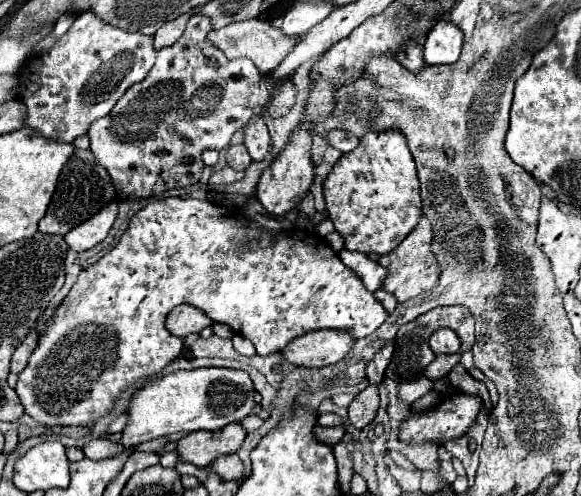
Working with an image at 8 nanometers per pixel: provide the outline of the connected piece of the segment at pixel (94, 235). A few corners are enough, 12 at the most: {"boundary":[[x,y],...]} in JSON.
{"boundary":[[113,200],[85,224],[67,232],[65,242],[75,252],[107,238],[119,208]]}

